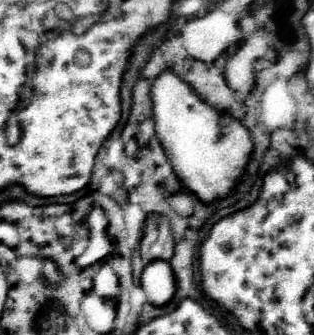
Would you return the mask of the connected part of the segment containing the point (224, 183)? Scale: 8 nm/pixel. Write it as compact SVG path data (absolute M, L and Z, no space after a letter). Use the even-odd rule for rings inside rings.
M163 71L151 89L155 131L167 159L181 185L195 193L201 203L211 203L229 195L253 153L249 131L229 113L221 113L207 105L181 77L173 71Z

